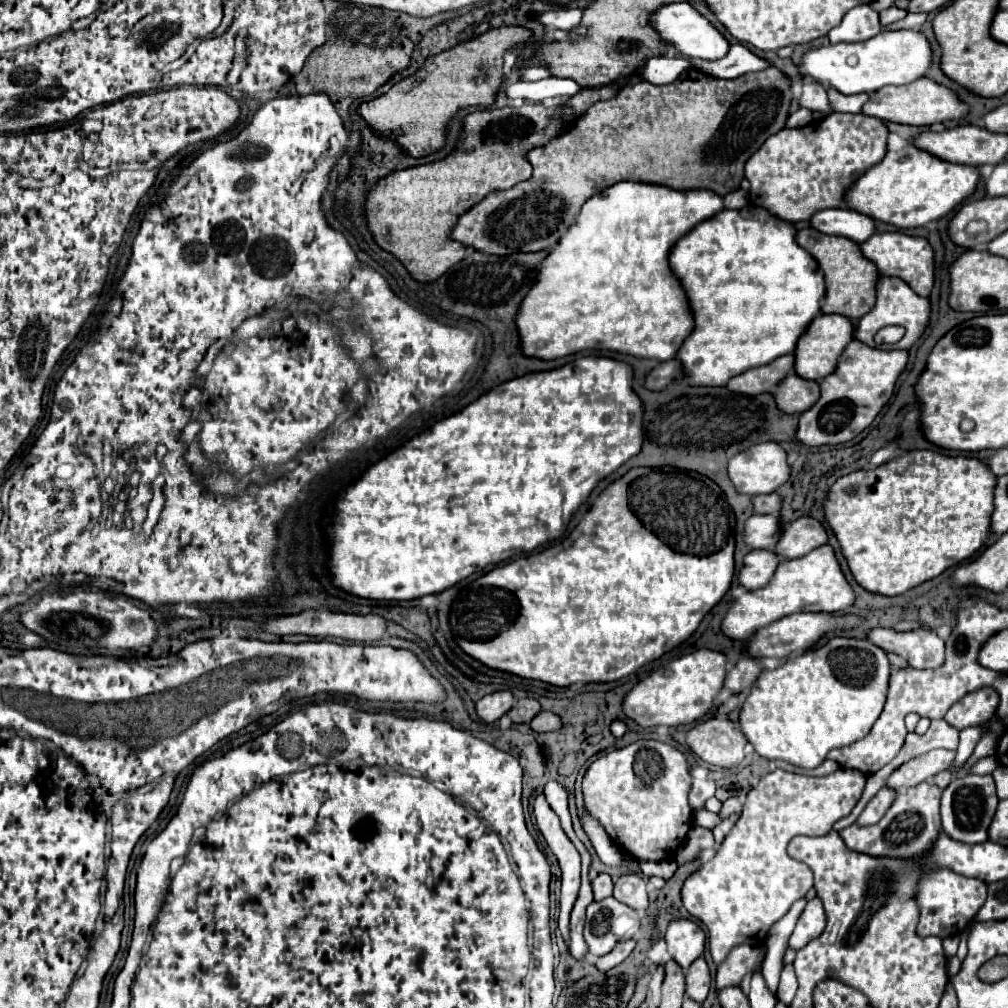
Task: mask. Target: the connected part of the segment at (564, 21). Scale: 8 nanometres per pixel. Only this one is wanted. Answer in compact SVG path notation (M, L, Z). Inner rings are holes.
M549 10L549 12L537 14L535 20L545 28L573 30L577 22L581 22L581 10Z

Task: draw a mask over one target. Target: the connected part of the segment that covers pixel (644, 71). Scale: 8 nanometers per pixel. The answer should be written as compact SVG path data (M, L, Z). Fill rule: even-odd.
M655 56L649 58L645 62L645 66L639 70L639 78L655 84L655 86L663 86L663 84L671 84L683 70L687 70L691 64L687 58L667 58L667 56Z

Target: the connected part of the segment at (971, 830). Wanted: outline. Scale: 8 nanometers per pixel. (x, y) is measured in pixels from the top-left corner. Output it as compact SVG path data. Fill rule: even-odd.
M967 774L967 776L955 778L943 790L943 798L941 798L941 820L943 820L945 834L963 844L981 844L981 842L989 840L987 830L995 816L997 802L999 802L999 798L995 794L995 782L991 776Z

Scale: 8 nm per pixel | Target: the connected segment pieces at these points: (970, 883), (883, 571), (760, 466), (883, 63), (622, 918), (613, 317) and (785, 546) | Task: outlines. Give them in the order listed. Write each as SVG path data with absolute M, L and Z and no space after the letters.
M929 870L923 874L921 882L917 884L915 902L919 906L919 926L917 932L923 936L959 936L975 918L979 908L987 898L987 884L977 878L961 876L953 870Z
M911 450L895 456L877 468L861 468L839 478L823 500L829 528L839 540L855 582L883 596L897 596L927 582L951 566L975 556L989 534L989 514L993 512L995 476L977 458L943 456L933 450Z
M775 442L755 444L729 460L729 480L739 494L771 494L789 478L785 450Z
M881 30L877 36L863 42L839 42L821 48L807 50L799 62L799 74L827 88L835 88L841 94L875 92L889 84L909 84L921 78L931 64L931 46L927 38L917 30Z
M615 898L593 902L587 908L585 942L591 956L603 956L617 942L629 940L639 932L641 914Z
M619 182L619 184L603 190L601 194L595 194L593 198L589 198L583 204L575 224L569 226L569 230L559 238L557 246L553 246L551 252L547 254L547 258L541 262L535 284L531 286L531 290L525 294L525 298L519 304L519 310L517 310L515 318L517 318L519 340L521 340L521 354L525 354L527 358L555 360L555 358L563 358L563 356L569 356L569 354L577 354L581 350L595 350L595 348L601 348L605 344L605 350L629 354L629 356L635 356L635 358L661 360L661 362L675 358L675 354L677 354L679 346L683 344L685 336L691 334L691 330L693 330L693 316L691 316L691 310L689 310L689 304L687 304L687 298L685 298L685 292L683 292L681 284L677 284L677 278L669 270L669 262L667 262L669 250L695 224L715 216L719 210L723 210L723 200L717 198L717 194L713 194L711 190L679 192L679 190L665 190L665 186L645 186L645 184L639 184L639 182Z
M799 518L781 528L781 538L775 546L779 558L801 558L813 548L819 548L827 542L827 532L815 518Z

